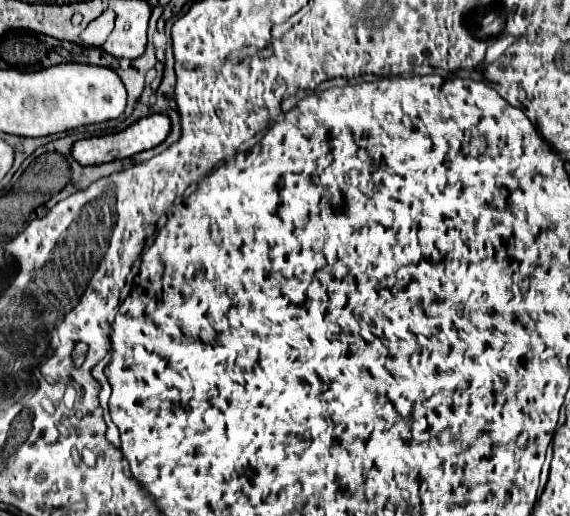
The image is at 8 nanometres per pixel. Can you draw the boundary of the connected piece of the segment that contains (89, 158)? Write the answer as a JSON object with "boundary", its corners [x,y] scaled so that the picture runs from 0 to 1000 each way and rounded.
{"boundary":[[[260,223],[260,227],[249,227],[246,234],[232,238],[225,250],[211,254],[211,258],[196,258],[196,262],[179,262],[179,266],[158,266],[158,269],[144,269],[144,273],[133,273],[130,285],[126,285],[126,304],[140,316],[140,320],[179,320],[179,316],[193,316],[193,312],[204,312],[204,308],[218,308],[218,304],[232,304],[246,293],[256,293],[256,289],[267,289],[274,281],[281,281],[295,258],[298,258],[298,246],[302,246],[302,234],[295,223]]]}

